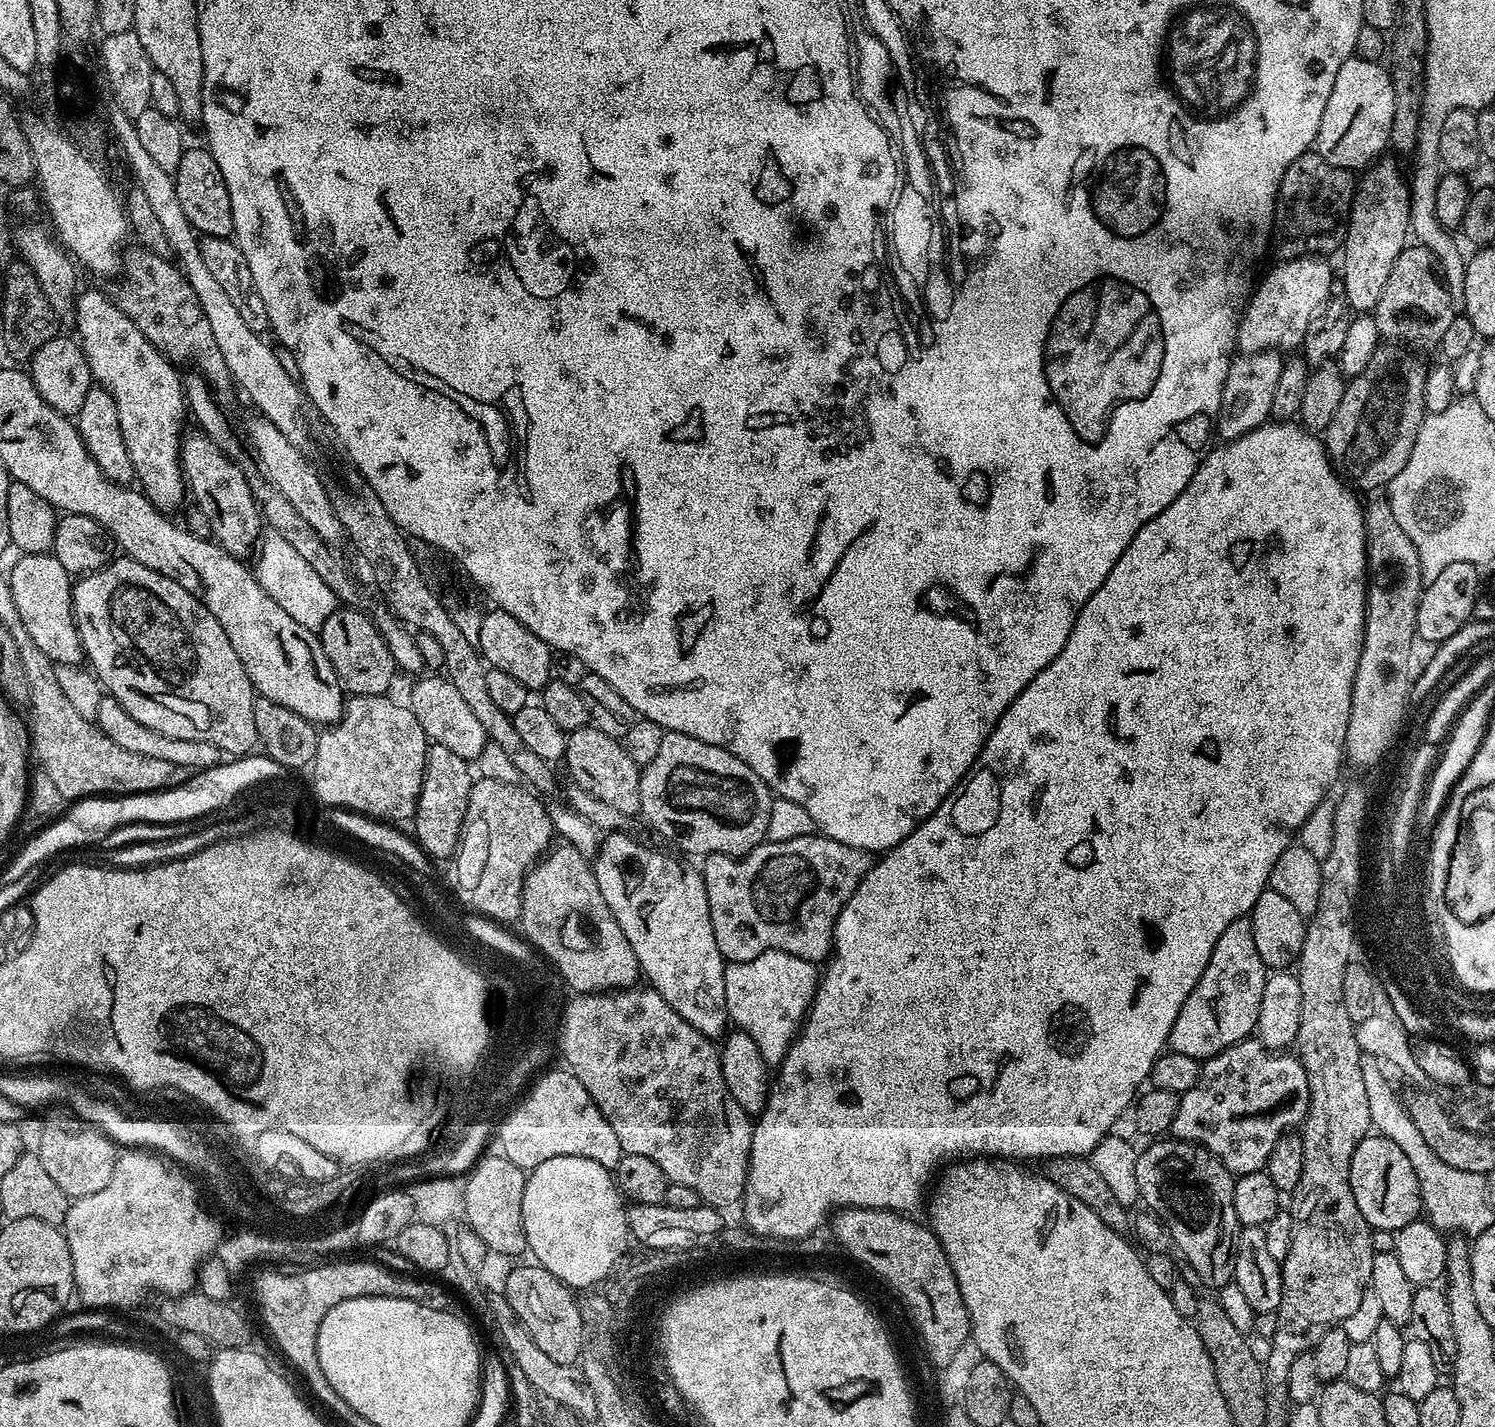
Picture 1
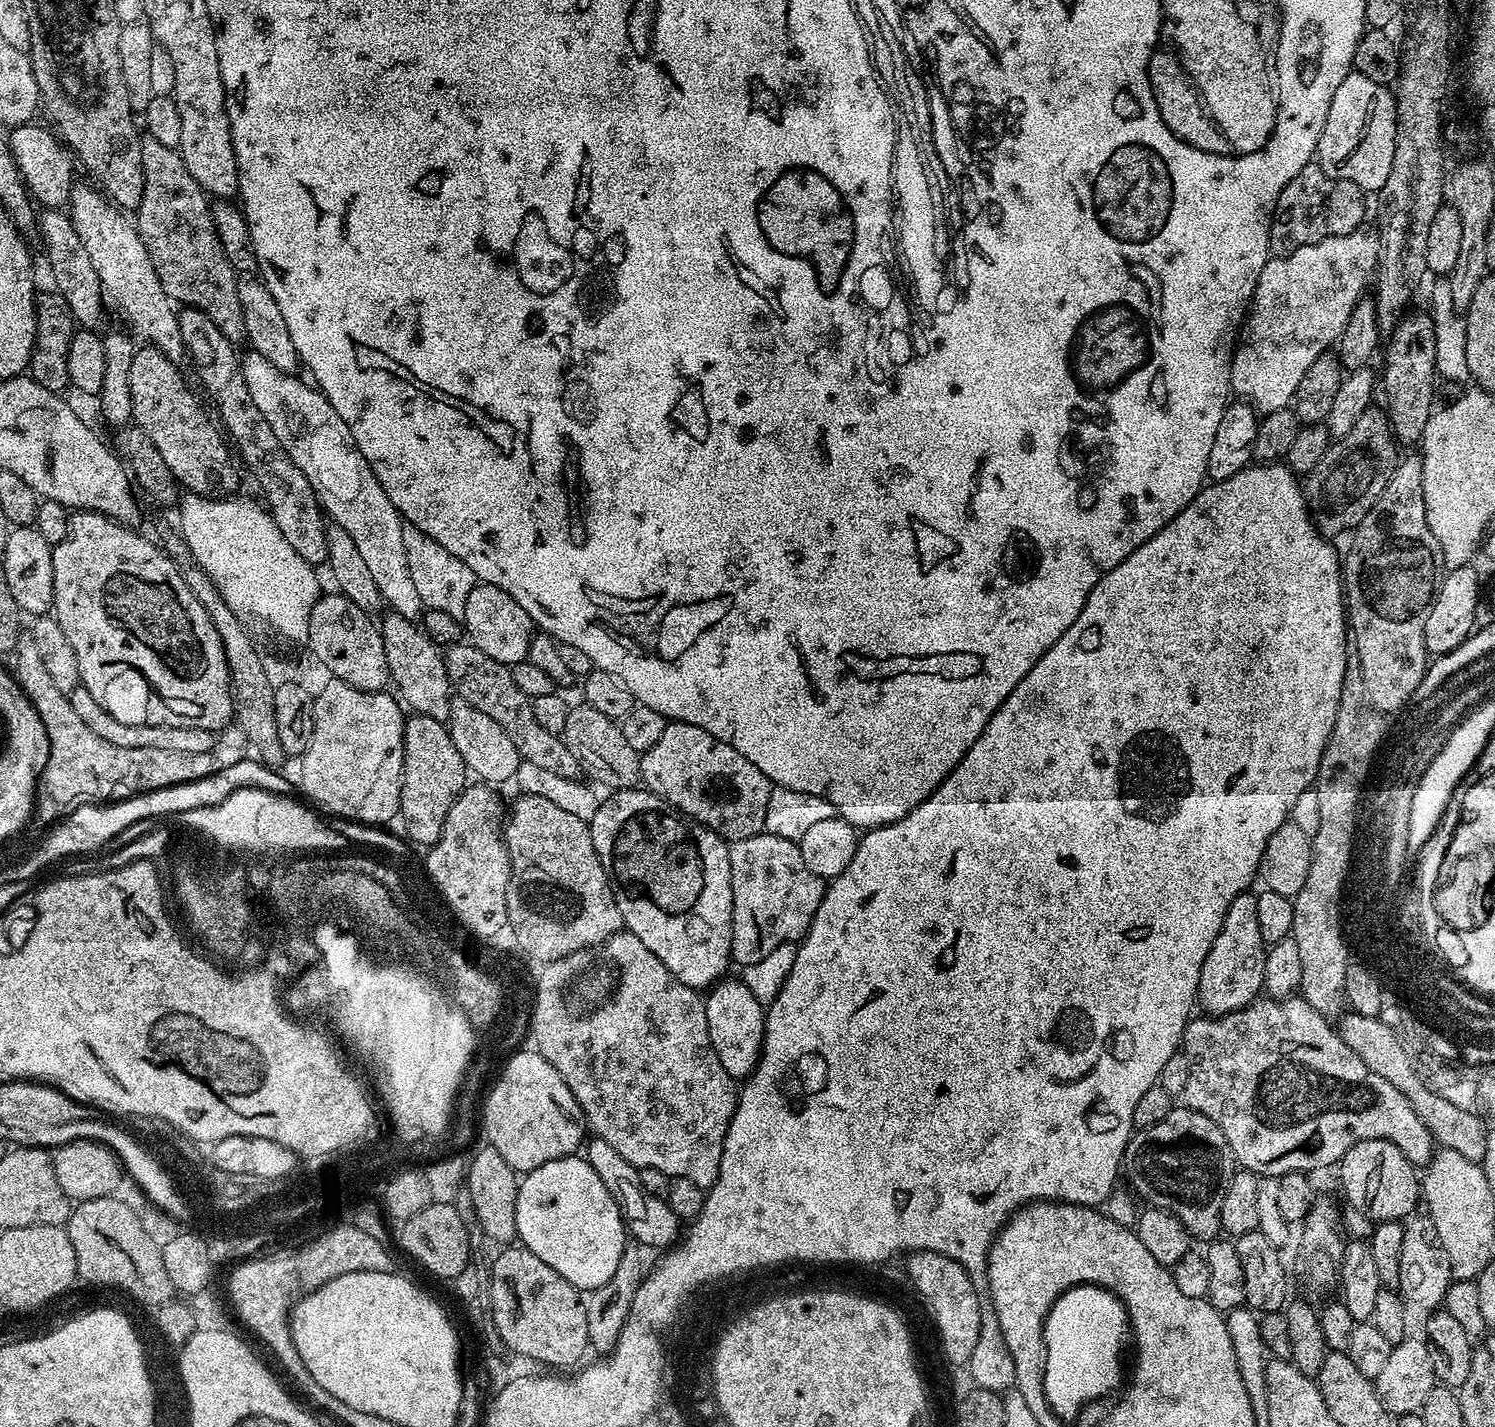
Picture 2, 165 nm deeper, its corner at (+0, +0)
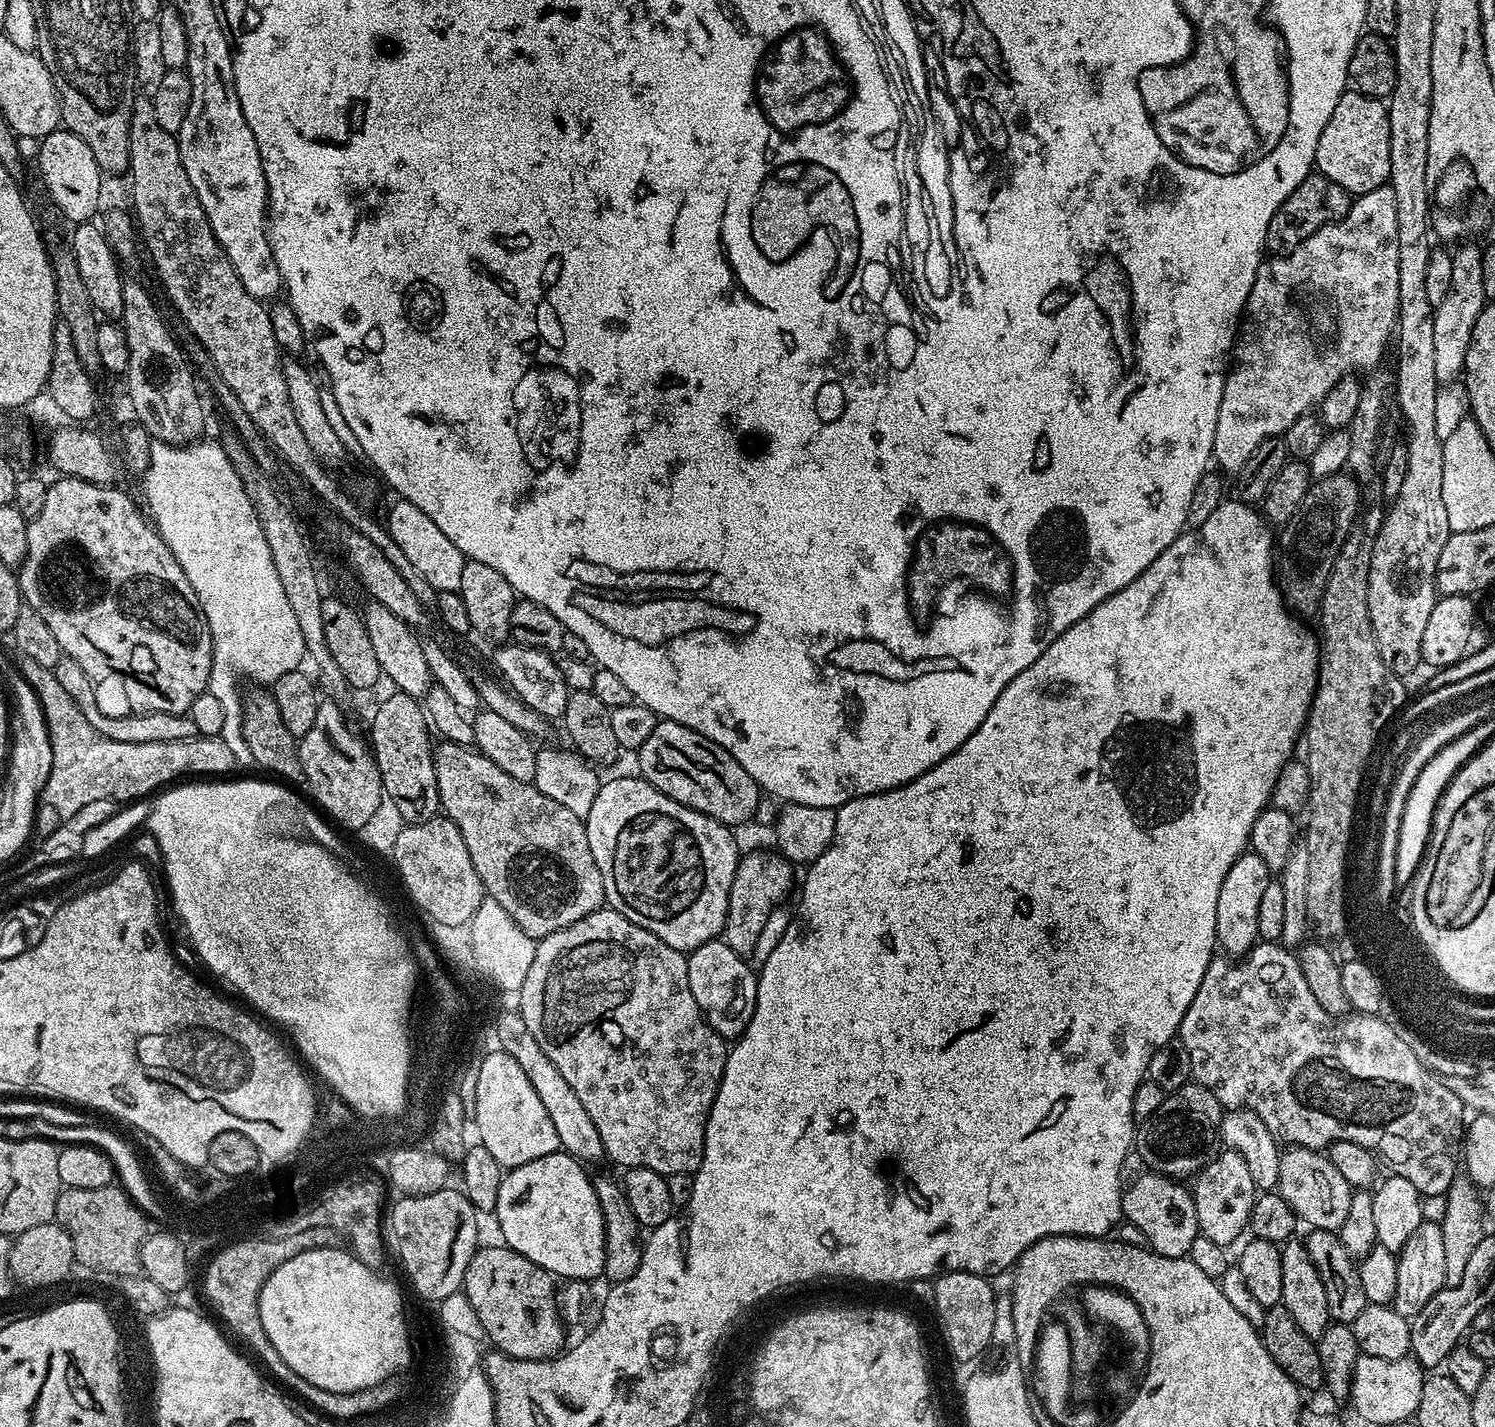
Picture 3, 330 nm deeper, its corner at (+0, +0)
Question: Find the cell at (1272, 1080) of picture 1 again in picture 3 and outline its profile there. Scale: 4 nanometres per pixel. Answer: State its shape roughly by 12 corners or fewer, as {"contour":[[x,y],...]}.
{"contour":[[1279,942],[1213,958],[1195,1083],[1281,1145],[1339,1140],[1443,1197],[1464,1103]]}

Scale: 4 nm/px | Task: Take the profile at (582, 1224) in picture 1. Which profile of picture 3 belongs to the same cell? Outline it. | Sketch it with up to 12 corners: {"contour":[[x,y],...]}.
{"contour":[[563,1150],[505,1171],[503,1243],[553,1277],[604,1274],[585,1165]]}

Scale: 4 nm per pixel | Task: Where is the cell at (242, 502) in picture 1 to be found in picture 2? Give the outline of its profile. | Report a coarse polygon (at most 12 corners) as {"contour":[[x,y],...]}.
{"contour":[[151,345],[133,353],[132,417],[189,493],[238,484],[233,453]]}

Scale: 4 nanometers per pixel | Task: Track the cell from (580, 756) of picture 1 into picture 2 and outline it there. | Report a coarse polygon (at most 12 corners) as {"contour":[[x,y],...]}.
{"contour":[[583,702],[562,737],[608,790],[641,783],[641,753],[617,721]]}

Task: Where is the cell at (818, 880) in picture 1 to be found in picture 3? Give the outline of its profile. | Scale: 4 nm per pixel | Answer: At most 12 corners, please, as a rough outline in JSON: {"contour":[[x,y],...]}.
{"contour":[[745,851],[730,882],[722,939],[747,957],[794,865]]}

